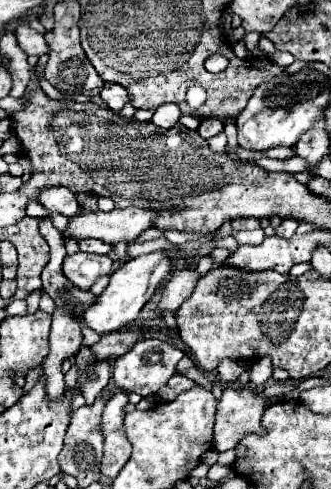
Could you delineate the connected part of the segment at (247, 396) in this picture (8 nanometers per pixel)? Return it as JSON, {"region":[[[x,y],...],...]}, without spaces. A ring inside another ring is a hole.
{"region":[[[226,387],[226,389],[224,389],[224,395],[222,395],[220,403],[218,403],[218,411],[216,411],[214,447],[216,447],[218,451],[234,449],[242,435],[248,435],[248,433],[258,431],[266,403],[268,403],[268,399],[262,399],[262,397],[258,395],[258,391],[254,391],[254,389],[250,389],[250,387],[246,387],[246,389]]]}

